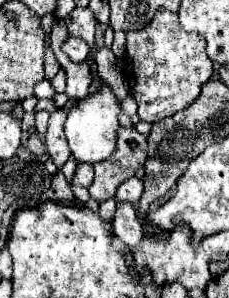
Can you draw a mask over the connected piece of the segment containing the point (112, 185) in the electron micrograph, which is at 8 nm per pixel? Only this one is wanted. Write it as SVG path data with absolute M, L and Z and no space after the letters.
M123 127L115 155L103 163L95 163L95 179L89 185L89 195L95 201L107 201L115 197L117 185L133 177L137 167L143 167L147 159L147 137L135 129Z

